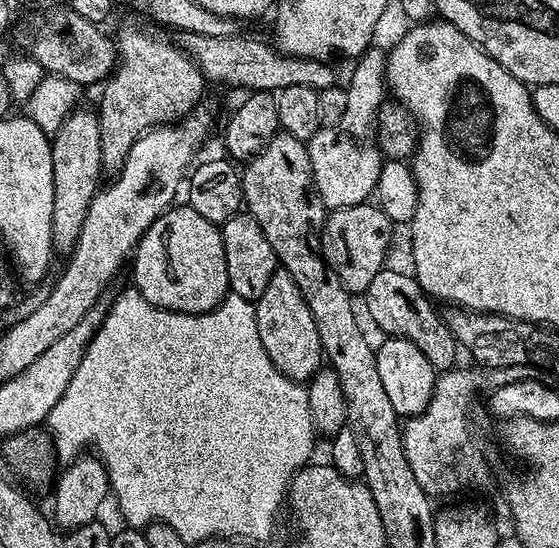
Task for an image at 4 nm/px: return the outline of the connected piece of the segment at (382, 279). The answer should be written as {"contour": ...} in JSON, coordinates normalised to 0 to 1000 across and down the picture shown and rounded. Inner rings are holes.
{"contour":[[[689,485],[676,500],[669,500],[662,522],[648,536],[648,547],[658,560],[660,580],[689,606],[689,615],[741,624],[741,631],[748,631],[748,639],[755,639],[755,646],[769,653],[782,681],[800,679],[818,662],[819,630],[801,599],[801,586],[792,575],[780,571],[782,557],[755,529],[742,502],[730,498],[728,504],[708,489]]]}

